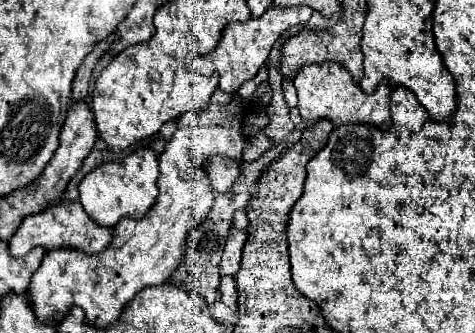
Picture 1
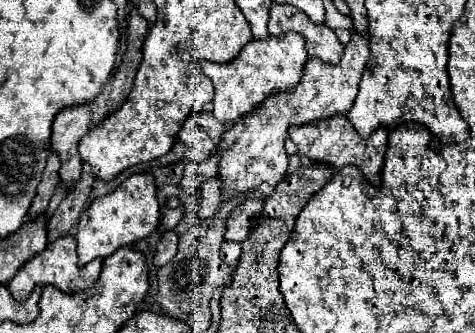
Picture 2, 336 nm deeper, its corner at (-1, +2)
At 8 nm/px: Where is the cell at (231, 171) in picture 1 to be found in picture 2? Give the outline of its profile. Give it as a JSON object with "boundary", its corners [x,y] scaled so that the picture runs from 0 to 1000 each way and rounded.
{"boundary":[[[404,339],[389,363],[383,387],[375,399],[377,423],[383,423],[396,444],[402,483],[423,489],[436,483],[465,420],[467,405],[446,417],[434,387],[425,381],[425,345]]]}

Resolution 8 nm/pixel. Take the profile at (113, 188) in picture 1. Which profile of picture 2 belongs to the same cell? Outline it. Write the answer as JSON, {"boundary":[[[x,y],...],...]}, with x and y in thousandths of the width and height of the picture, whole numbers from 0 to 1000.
{"boundary":[[[291,520],[265,538],[244,574],[198,598],[198,610],[173,640],[164,664],[164,790],[168,802],[194,778],[232,772],[244,748],[282,736],[312,712],[337,670],[337,616],[328,598],[324,532],[312,520]]]}

